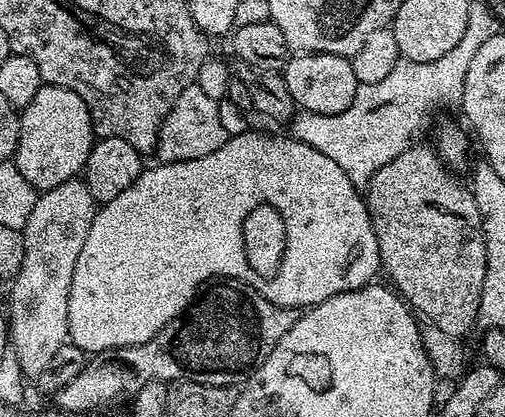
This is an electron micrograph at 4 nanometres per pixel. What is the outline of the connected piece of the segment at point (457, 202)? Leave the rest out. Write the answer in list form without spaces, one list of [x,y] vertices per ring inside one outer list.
[[[423,143],[412,144],[373,174],[365,186],[367,210],[377,235],[382,272],[391,276],[390,284],[395,292],[424,322],[441,327],[445,335],[463,339],[471,328],[476,328],[479,319],[481,287],[487,266],[483,220],[470,188],[455,178],[458,176],[444,165],[434,148],[426,149],[419,144]]]

